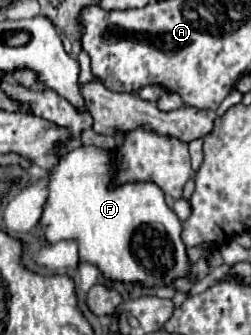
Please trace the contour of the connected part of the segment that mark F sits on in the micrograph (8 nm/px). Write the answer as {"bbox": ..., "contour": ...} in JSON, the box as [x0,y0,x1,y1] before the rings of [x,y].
{"bbox":[40,147,190,291],"contour":[[[78,147],[70,153],[64,155],[64,159],[60,159],[60,163],[54,167],[50,179],[48,179],[48,201],[46,201],[46,207],[44,207],[44,213],[42,213],[42,219],[40,219],[40,225],[46,225],[46,241],[48,243],[56,243],[60,239],[76,239],[78,241],[78,251],[80,251],[80,263],[94,263],[100,267],[100,271],[112,279],[112,281],[140,281],[142,285],[154,285],[154,281],[162,281],[166,285],[170,285],[172,279],[178,279],[176,281],[176,287],[180,291],[188,291],[190,289],[190,283],[186,279],[186,271],[190,267],[188,259],[186,259],[186,247],[180,239],[180,219],[176,217],[176,213],[166,205],[164,201],[164,193],[162,189],[152,183],[152,181],[136,181],[136,183],[122,183],[122,185],[114,185],[114,187],[108,187],[108,169],[114,169],[114,155],[110,151],[104,151],[104,149],[98,149],[98,147]]]}

